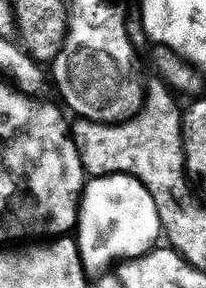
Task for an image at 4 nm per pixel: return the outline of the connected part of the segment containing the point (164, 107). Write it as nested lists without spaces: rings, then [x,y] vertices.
[[[164,86],[150,91],[145,98],[145,107],[139,115],[125,121],[124,124],[96,124],[90,120],[74,119],[71,124],[73,144],[90,177],[98,176],[134,176],[139,182],[161,192],[161,172],[169,172],[173,180],[184,180],[187,176],[177,176],[177,168],[185,168],[185,143],[183,141],[183,112],[175,101],[174,93]]]

